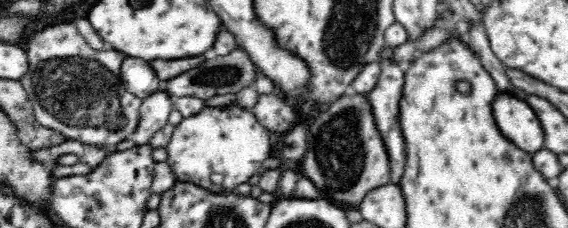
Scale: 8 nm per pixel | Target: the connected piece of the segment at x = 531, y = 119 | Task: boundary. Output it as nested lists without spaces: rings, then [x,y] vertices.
[[[502,93],[492,101],[492,112],[500,132],[528,154],[544,149],[544,131],[535,110],[513,94]]]

